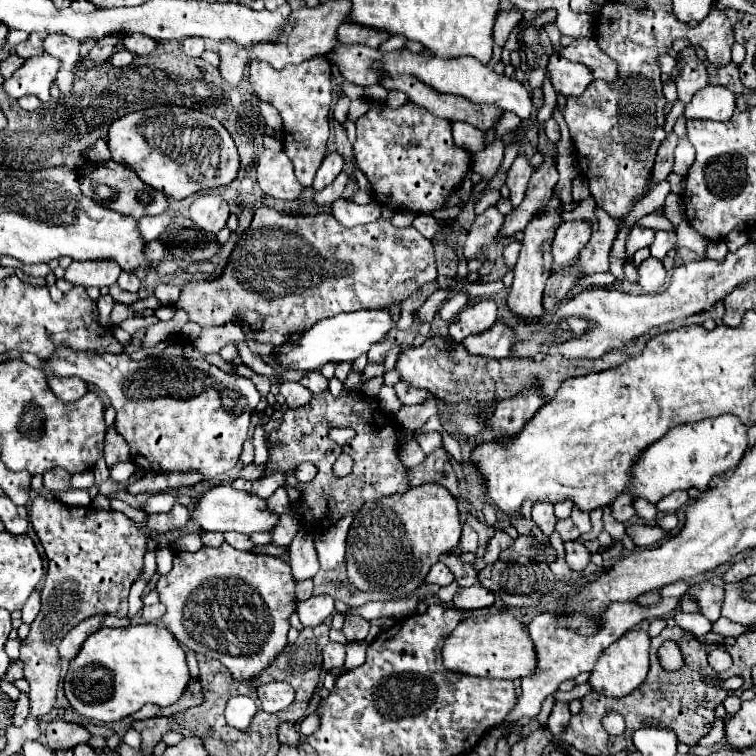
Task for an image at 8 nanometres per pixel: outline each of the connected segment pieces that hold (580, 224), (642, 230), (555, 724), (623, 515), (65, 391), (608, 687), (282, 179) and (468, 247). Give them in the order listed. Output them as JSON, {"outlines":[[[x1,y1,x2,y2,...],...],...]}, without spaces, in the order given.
{"outlines":[[[583,219,579,221,567,221,561,223,555,231,553,243,551,243,551,255,553,261,561,267,569,265,573,259,579,257,579,251,587,245,591,237,591,225]],[[633,227,629,237,627,237,627,253,633,255,637,249,641,247,649,247,653,243,653,237,655,237,655,231,653,229,647,229,647,227]],[[555,703,553,707,553,713,547,721,547,729,553,733,553,735,559,735,565,731,565,727,569,725,569,719,571,719,571,713,569,713,569,705,565,703]],[[631,491,621,493,621,497,617,497,617,501,611,507,613,507,613,517,617,521,627,523,635,515,635,509,633,509,633,493]],[[49,377,49,387,65,403,77,401,87,393,87,383,79,377]],[[631,629,623,637,619,637,615,643,611,643,609,649,601,653,601,657,597,659,591,671,591,677,589,677,591,689,605,697,617,697,617,699,635,691,645,681,649,671,649,641,651,639,647,631]],[[263,149,257,157,257,183,259,187,275,197,293,201,301,195,303,187,293,173,293,163,285,153,275,153,271,149]],[[495,207,487,209,483,215,475,217,473,227,469,229,467,241,465,241,465,251,463,251,465,259,473,259,481,247,485,247,493,241,493,237,497,235,497,229,501,229,501,221,503,221,503,215]]]}

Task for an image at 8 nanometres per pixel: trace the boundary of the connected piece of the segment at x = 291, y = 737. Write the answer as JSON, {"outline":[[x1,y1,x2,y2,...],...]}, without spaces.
{"outline":[[281,723,279,737,281,737,283,745,299,745,301,735,299,735,299,729,297,729,297,723,293,723,293,725,291,723]]}

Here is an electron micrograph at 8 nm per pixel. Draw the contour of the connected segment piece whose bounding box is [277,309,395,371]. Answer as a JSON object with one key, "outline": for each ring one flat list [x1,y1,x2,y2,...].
{"outline":[[367,309,353,313,339,313,337,317,329,317,319,321,311,329,303,331,301,341,297,345,283,345,277,353,277,365,283,369,303,369,313,371,323,367,329,361,355,361,359,355,367,353,371,345,379,343,387,337,387,333,395,327,391,313,387,309]]}

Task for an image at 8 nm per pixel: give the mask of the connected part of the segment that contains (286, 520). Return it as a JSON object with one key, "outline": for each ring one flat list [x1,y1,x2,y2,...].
{"outline":[[281,515,277,525,270,531,272,543,288,547,299,529,298,521,290,515]]}

